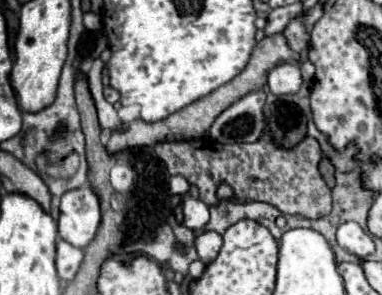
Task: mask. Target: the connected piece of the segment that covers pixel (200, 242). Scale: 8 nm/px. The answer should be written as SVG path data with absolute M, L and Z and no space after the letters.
M203 231L195 237L195 249L199 253L199 259L203 259L203 263L209 263L211 259L215 259L215 255L221 249L221 235L215 231Z

